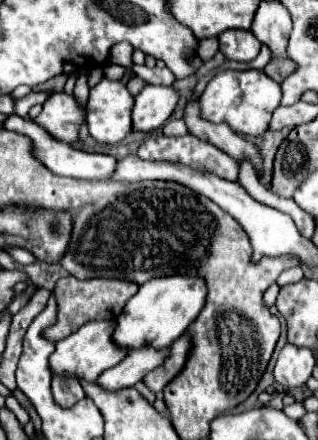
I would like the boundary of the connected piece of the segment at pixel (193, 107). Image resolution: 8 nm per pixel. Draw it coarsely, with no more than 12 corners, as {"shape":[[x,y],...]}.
{"shape":[[199,98],[185,104],[191,134],[221,148],[237,162],[249,158],[261,170],[257,148],[227,124],[201,116]]}

